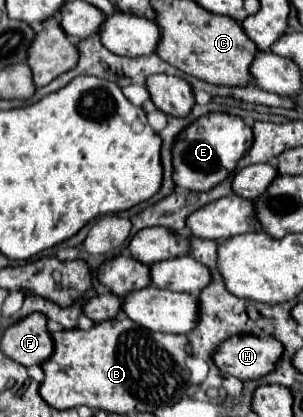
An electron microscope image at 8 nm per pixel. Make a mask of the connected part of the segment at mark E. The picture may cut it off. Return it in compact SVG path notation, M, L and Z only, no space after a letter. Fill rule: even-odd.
M210 112L188 124L174 140L172 166L174 182L192 192L206 192L222 182L234 168L240 156L252 144L252 128L240 118L226 112Z

